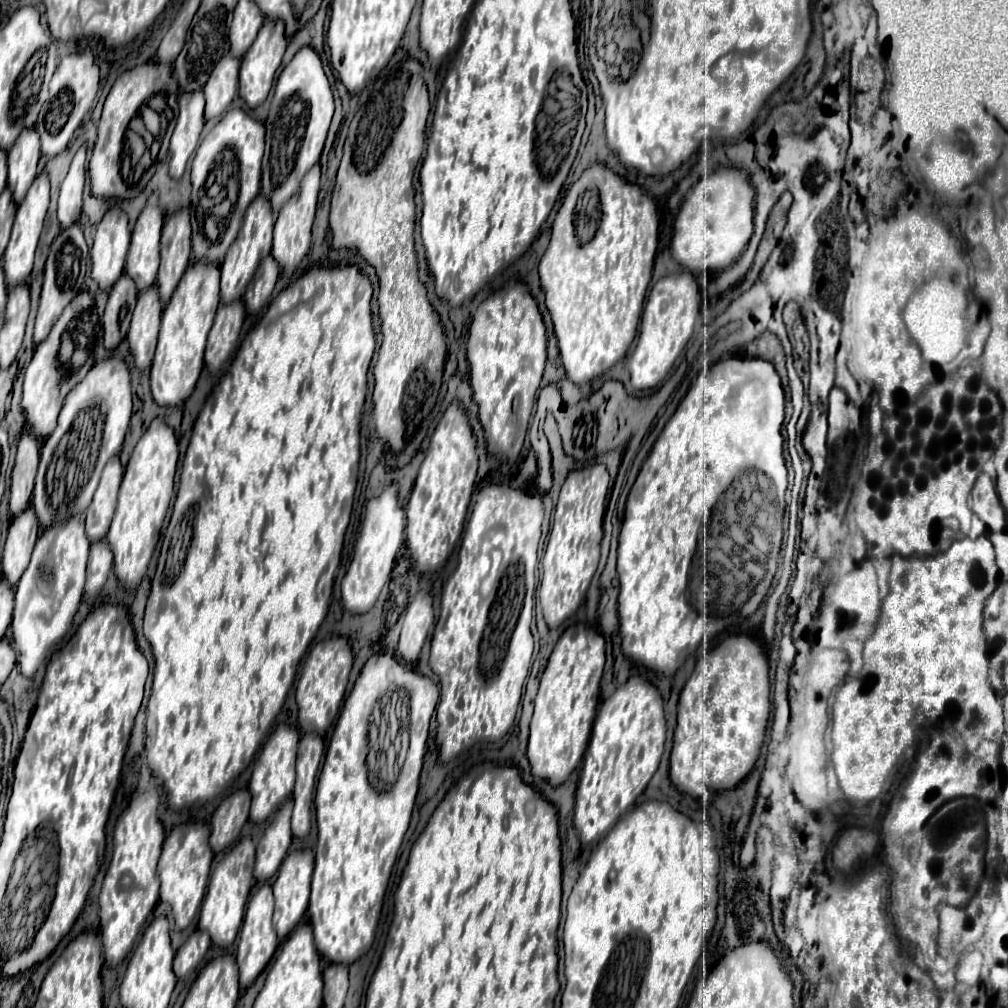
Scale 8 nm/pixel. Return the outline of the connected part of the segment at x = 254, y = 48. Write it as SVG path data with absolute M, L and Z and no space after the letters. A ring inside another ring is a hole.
M265 19L253 45L247 49L245 57L241 59L241 69L239 69L239 95L245 99L245 103L249 107L257 107L269 95L269 91L273 87L273 77L275 77L277 67L281 65L285 47L287 47L287 35L285 35L283 21L281 19L275 19L275 21Z

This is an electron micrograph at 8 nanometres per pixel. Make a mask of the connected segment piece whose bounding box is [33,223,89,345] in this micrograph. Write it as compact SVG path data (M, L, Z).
M73 223L67 229L61 229L57 239L53 241L51 249L49 249L49 257L45 263L45 273L43 273L43 289L41 289L41 299L39 299L39 311L35 317L35 329L33 329L33 341L35 345L41 343L55 319L61 315L61 311L65 309L65 305L81 291L83 287L83 279L85 279L85 263L87 263L87 243L83 237L83 227L79 223Z

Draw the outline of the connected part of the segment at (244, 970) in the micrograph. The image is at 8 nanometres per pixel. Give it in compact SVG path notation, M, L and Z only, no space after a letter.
M265 883L249 895L247 911L245 911L245 917L243 917L241 931L239 931L237 965L239 965L239 983L241 983L241 987L247 987L257 979L257 975L265 969L265 965L269 963L273 951L279 945L279 939L277 939L277 935L273 931L273 925L271 925L271 915L273 915L273 895L271 895L271 885Z

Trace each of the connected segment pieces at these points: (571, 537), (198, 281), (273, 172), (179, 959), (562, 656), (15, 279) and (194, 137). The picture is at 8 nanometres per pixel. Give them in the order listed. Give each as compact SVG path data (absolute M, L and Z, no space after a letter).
M593 465L591 469L575 469L567 475L559 501L555 507L555 517L549 533L549 541L541 559L543 577L539 583L539 603L545 621L551 629L559 627L569 615L573 615L583 603L585 591L599 563L599 543L603 537L603 513L607 503L609 473L605 465Z
M197 261L189 265L161 315L159 343L151 365L151 393L157 405L181 405L191 393L203 367L203 351L219 305L219 265Z
M301 47L279 75L275 95L271 99L271 109L265 119L267 135L261 193L271 201L275 211L279 211L279 207L299 189L303 175L319 161L333 109L331 85L323 73L319 55L311 47Z
M199 929L193 931L187 937L187 941L179 947L179 951L175 953L173 973L179 979L189 981L197 973L197 969L199 969L203 957L205 957L205 953L207 953L207 949L209 949L209 943L211 943L211 939L209 939L207 933L199 931Z
M571 625L563 631L547 661L545 673L535 697L527 757L535 777L561 785L579 765L599 703L599 681L605 665L605 639L585 625Z
M41 171L35 177L35 181L29 187L23 203L17 209L13 231L11 231L11 239L9 239L9 245L7 245L5 255L3 255L3 269L5 269L5 279L7 279L9 287L25 283L25 279L29 277L29 273L33 269L33 255L35 255L37 241L39 241L41 229L43 229L47 205L49 205L49 179L47 179L47 171Z
M195 89L179 95L179 117L169 143L169 175L183 175L185 165L199 143L199 133L203 129L203 91Z

